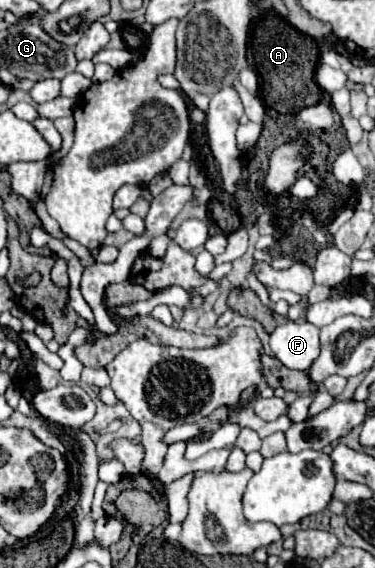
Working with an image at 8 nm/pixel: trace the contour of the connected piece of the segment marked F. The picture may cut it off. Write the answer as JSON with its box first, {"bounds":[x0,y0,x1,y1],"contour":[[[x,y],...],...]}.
{"bounds":[270,321,320,371],"contour":[[[286,321],[270,333],[270,347],[286,367],[308,371],[320,355],[318,335],[320,329],[308,321]]]}

